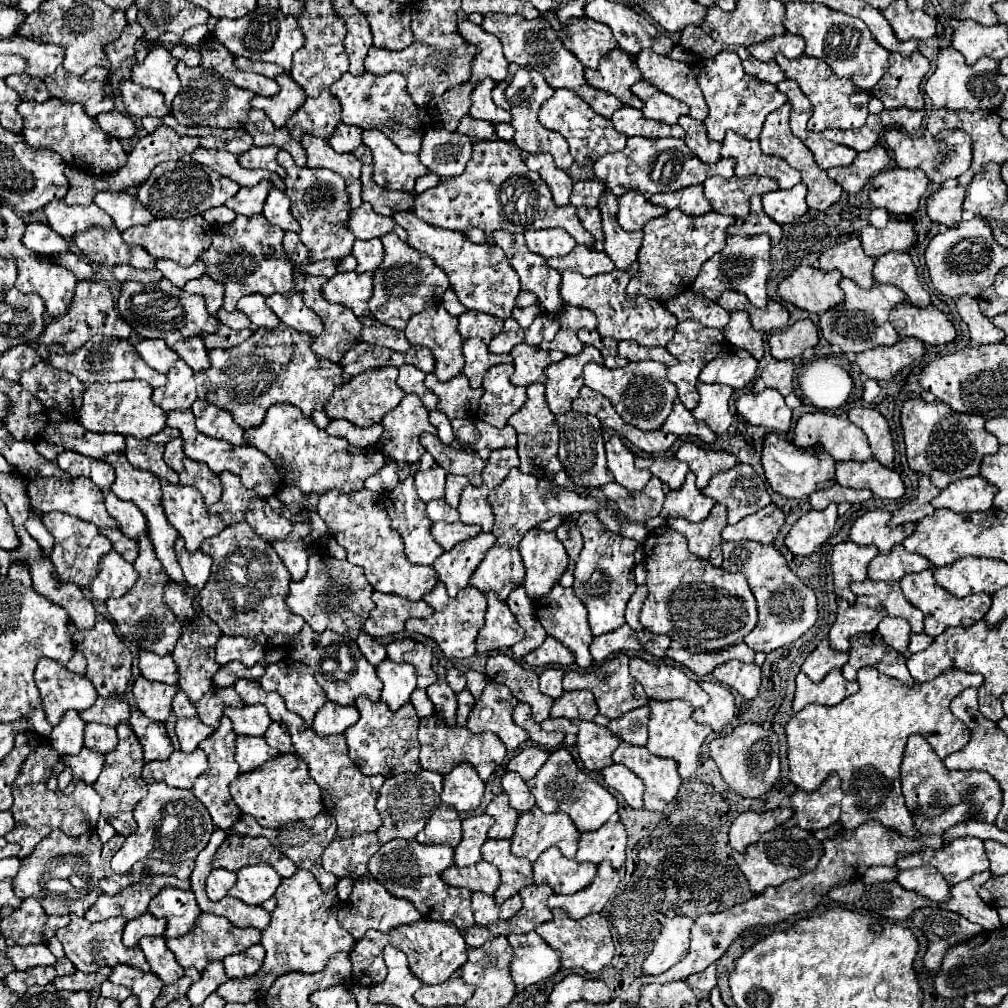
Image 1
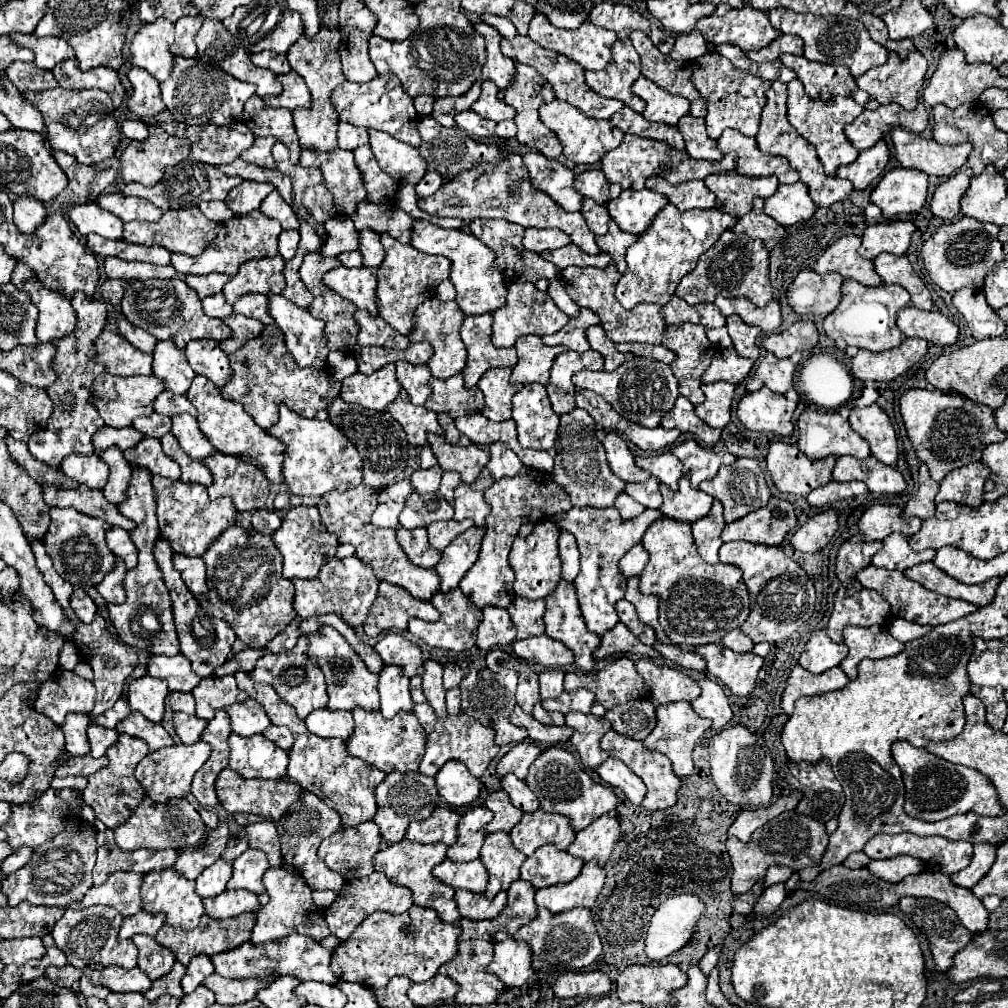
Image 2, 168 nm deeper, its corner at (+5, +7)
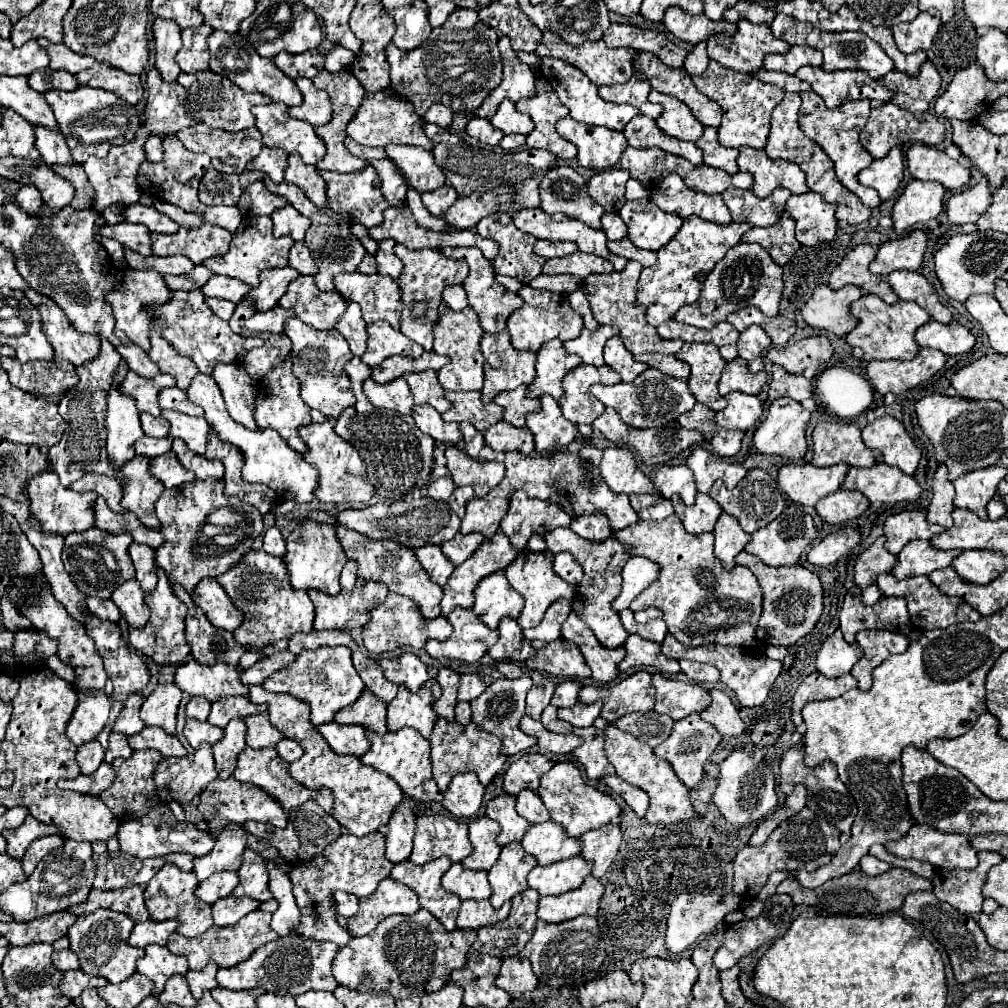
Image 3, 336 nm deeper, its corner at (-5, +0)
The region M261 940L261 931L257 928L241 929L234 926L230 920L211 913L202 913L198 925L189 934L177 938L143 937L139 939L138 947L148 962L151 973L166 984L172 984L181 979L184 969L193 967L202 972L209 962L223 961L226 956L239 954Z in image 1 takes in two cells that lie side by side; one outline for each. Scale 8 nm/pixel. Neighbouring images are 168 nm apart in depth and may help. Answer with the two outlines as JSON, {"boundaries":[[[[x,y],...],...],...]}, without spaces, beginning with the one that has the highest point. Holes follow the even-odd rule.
{"boundaries":[[[[202,913],[198,925],[189,934],[177,938],[167,938],[167,948],[173,952],[179,966],[183,969],[193,967],[202,972],[209,962],[223,961],[226,956],[239,954],[261,940],[261,931],[257,928],[241,929],[234,926],[230,920],[211,913]]],[[[162,936],[143,937],[138,943],[151,973],[160,978],[164,985],[177,982],[184,973],[184,969],[179,966],[173,952],[167,948],[165,940],[166,938]]]]}

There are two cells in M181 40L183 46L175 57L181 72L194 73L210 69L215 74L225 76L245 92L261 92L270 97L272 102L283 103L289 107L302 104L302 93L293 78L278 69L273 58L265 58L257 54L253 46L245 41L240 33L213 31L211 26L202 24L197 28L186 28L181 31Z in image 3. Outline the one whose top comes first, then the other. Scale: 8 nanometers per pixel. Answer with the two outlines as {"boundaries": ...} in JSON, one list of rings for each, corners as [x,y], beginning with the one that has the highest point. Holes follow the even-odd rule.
{"boundaries":[[[[206,24],[181,31],[183,46],[175,57],[181,72],[194,73],[209,69],[210,52],[207,40],[212,32],[213,28]]],[[[213,31],[208,37],[210,52],[209,69],[215,74],[221,74],[237,84],[245,92],[261,92],[272,99],[272,102],[283,103],[285,106],[300,106],[303,101],[302,93],[293,78],[288,77],[276,67],[273,58],[265,58],[257,54],[249,42],[240,33],[228,34],[224,31]]]]}

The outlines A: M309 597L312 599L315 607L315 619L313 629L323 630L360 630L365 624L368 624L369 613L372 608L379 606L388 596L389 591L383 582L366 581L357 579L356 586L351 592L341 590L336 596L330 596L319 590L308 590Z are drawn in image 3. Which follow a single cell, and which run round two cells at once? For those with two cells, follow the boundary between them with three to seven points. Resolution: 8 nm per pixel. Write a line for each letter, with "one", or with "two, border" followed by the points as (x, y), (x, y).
A: one

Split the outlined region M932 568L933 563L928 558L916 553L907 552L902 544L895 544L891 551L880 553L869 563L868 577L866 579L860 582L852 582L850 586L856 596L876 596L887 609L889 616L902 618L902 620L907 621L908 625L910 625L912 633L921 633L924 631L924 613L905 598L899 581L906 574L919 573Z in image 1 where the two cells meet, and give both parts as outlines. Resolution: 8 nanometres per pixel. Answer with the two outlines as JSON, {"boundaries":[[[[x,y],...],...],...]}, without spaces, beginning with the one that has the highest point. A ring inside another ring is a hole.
{"boundaries":[[[[895,544],[888,553],[880,553],[868,567],[868,578],[876,581],[900,581],[906,574],[932,569],[928,558],[905,550],[902,544]]],[[[867,577],[863,581],[852,582],[850,586],[856,596],[876,596],[889,616],[907,621],[912,633],[924,631],[924,613],[905,598],[899,581],[876,581]]]]}

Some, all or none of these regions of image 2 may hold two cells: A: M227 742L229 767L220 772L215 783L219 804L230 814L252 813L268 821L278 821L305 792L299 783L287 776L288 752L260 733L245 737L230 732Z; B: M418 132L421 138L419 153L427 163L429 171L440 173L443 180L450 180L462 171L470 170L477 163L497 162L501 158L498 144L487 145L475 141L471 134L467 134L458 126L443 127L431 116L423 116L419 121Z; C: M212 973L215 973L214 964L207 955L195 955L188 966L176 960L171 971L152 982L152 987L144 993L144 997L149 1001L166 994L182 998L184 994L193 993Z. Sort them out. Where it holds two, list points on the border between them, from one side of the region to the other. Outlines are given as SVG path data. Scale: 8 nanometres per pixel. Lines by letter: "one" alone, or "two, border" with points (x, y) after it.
A: two, border (228, 767), (247, 777), (273, 779), (286, 776)
B: one
C: two, border (186, 966), (185, 972), (180, 979), (180, 987), (185, 993)

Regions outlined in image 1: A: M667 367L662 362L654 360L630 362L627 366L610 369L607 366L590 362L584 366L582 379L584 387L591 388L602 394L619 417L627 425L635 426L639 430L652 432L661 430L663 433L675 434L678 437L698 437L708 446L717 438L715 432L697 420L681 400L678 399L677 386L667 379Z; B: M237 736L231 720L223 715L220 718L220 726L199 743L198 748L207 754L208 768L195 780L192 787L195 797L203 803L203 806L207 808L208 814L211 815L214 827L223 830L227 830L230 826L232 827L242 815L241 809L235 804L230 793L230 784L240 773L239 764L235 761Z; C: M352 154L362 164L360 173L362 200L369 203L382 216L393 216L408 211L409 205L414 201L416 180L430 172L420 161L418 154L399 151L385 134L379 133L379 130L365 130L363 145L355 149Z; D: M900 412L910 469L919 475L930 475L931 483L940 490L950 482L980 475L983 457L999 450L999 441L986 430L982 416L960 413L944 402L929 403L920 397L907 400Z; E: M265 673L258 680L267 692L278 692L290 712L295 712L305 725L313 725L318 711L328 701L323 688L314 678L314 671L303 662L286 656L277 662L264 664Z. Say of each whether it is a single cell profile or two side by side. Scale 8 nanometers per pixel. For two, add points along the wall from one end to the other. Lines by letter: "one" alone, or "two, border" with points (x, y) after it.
A: two, border (677, 399), (673, 402), (660, 428)
B: one
C: two, border (363, 145), (371, 152), (372, 178), (377, 183), (389, 189), (403, 189), (412, 193)
D: one
E: one

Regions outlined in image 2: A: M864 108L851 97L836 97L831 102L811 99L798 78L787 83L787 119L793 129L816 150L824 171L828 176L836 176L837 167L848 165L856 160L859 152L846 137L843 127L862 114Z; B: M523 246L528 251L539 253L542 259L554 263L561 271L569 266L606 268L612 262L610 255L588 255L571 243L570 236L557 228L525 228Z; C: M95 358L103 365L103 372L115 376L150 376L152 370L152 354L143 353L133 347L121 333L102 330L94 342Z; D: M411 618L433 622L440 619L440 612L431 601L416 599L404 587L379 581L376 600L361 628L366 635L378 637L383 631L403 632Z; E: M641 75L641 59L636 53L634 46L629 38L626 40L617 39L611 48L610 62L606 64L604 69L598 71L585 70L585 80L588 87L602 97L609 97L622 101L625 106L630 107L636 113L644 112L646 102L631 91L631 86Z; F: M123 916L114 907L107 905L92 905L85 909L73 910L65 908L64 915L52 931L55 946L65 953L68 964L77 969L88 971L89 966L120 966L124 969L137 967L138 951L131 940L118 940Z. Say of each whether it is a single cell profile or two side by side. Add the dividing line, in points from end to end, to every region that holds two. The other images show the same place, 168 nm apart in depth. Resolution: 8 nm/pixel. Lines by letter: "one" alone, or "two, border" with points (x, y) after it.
A: one
B: two, border (570, 243), (558, 248), (547, 249), (541, 254)
C: one
D: one
E: one
F: one

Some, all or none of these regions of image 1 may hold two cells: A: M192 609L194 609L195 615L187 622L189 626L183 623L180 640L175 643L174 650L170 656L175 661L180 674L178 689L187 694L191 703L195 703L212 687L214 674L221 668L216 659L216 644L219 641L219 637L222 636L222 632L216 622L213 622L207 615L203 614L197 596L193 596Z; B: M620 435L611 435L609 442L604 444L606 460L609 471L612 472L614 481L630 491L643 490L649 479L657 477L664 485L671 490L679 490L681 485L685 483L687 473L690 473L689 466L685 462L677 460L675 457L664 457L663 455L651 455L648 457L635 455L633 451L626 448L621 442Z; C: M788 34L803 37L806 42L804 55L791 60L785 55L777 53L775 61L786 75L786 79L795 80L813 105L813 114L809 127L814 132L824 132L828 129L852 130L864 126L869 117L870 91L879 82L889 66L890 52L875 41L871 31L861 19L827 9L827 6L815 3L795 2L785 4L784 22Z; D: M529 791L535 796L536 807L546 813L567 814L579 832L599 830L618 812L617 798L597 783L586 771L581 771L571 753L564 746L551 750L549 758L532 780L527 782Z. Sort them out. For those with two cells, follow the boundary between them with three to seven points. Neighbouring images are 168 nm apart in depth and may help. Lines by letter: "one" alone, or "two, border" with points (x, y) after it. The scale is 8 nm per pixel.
A: one
B: two, border (637, 456), (634, 464), (639, 468), (644, 468), (652, 476)
C: two, border (804, 55), (824, 61), (835, 73), (850, 79), (860, 88), (869, 91)
D: one

